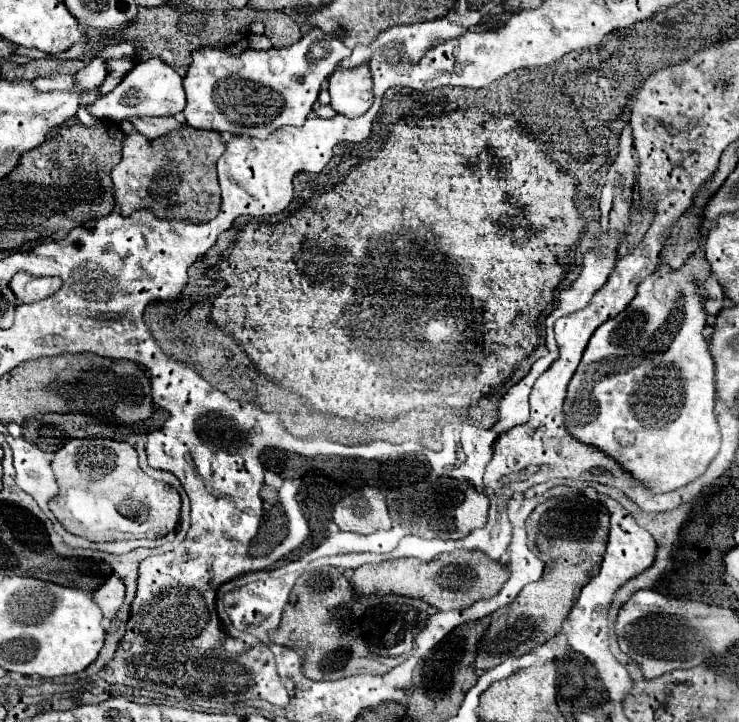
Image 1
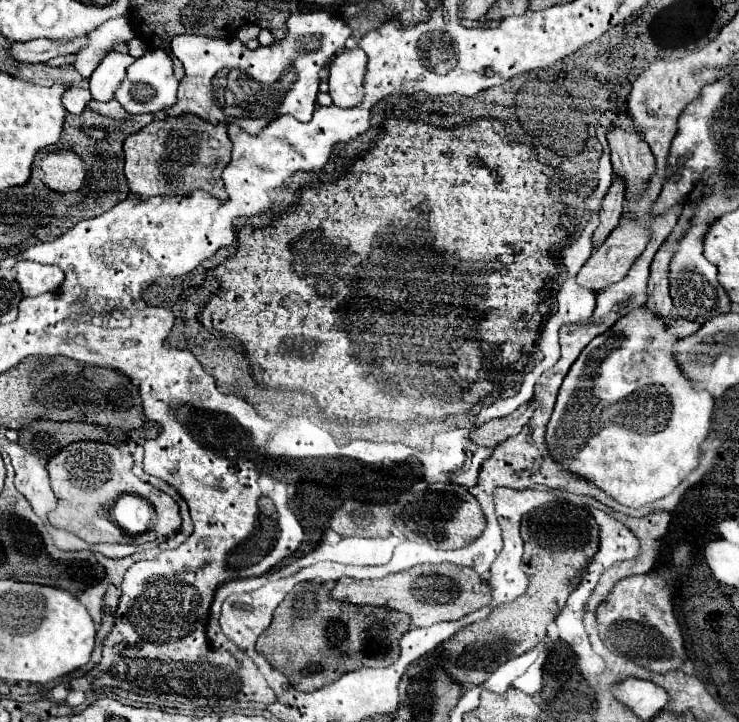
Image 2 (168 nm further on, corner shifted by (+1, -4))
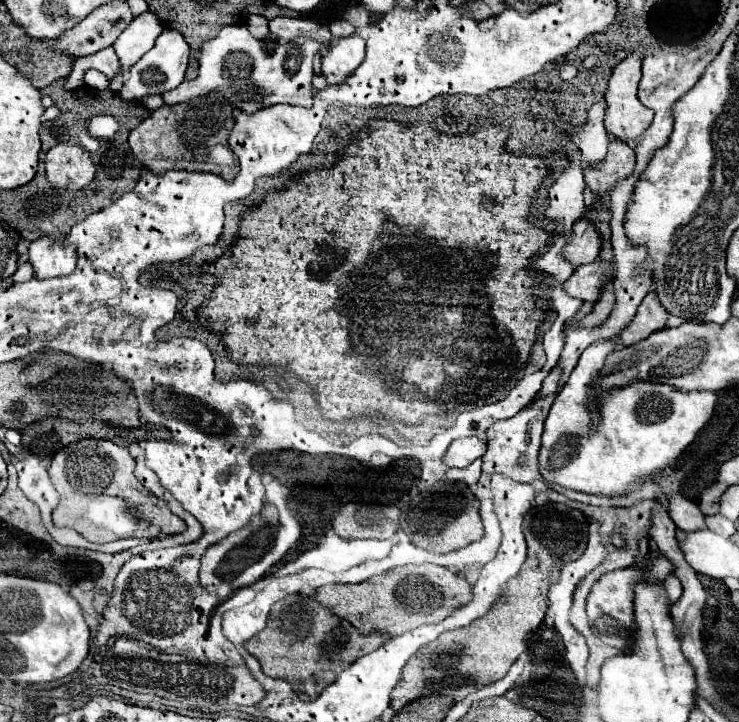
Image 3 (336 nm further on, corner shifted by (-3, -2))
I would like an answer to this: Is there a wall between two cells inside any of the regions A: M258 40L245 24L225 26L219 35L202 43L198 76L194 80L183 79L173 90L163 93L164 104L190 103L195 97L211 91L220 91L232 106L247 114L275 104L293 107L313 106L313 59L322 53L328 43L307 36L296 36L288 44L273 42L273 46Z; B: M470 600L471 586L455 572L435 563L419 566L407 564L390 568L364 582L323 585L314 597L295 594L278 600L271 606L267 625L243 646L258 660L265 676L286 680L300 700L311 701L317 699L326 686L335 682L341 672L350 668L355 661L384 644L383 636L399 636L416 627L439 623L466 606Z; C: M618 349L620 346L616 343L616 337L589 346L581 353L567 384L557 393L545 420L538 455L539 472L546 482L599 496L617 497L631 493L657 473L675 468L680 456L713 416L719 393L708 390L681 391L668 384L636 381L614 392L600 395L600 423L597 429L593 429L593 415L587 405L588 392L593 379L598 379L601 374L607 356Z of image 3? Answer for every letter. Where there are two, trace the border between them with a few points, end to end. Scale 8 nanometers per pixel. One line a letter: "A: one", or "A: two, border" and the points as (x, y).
A: one
B: two, border (313, 598), (334, 615), (346, 619), (360, 633), (377, 631), (382, 637)
C: one

